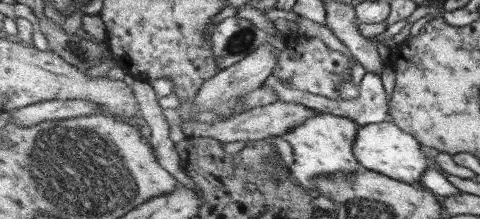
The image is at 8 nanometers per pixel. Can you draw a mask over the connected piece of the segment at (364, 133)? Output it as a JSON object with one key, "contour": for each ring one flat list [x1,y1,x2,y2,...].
{"contour":[[393,120,361,126,354,140,354,155,363,169,406,184,416,185,418,182,423,182,423,176,429,170,429,159,424,147,413,134,397,126]]}

